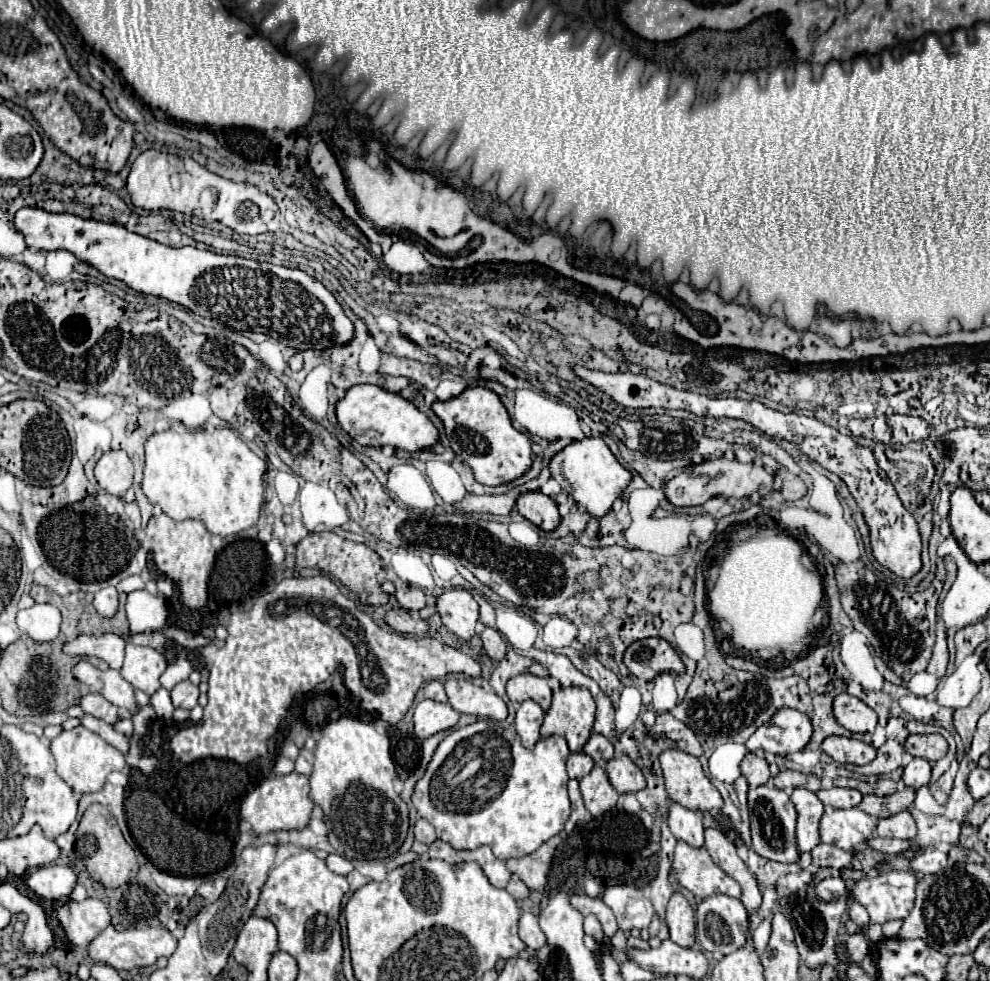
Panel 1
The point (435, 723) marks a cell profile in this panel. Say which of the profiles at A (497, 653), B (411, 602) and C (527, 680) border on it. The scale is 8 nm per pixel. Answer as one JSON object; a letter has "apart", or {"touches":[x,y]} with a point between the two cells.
{"A":"apart","B":"apart","C":"apart"}

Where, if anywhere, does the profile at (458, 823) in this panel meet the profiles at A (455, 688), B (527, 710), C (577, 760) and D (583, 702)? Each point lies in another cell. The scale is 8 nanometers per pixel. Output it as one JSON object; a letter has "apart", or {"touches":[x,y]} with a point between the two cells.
{"A":{"touches":[487,719]},"B":{"touches":[521,741]},"C":{"touches":[566,766]},"D":{"touches":[563,738]}}

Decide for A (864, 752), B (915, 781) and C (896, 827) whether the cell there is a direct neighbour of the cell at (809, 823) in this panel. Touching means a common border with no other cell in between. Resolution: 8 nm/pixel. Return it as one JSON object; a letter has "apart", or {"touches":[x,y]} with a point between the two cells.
{"A":"apart","B":"apart","C":"apart"}

